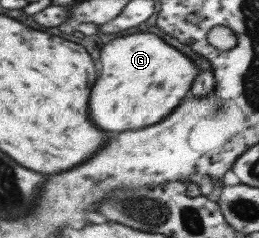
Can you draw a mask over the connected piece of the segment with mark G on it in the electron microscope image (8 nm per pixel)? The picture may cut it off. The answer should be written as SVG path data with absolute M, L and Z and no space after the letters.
M146 31L112 39L100 49L100 74L92 86L90 120L104 132L136 130L160 122L186 96L198 68L162 38Z

